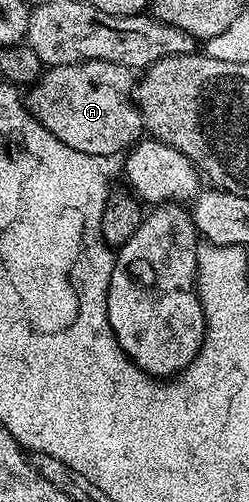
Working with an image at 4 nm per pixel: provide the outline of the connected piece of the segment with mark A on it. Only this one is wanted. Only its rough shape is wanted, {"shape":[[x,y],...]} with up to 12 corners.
{"shape":[[79,62],[27,87],[30,113],[78,152],[145,133],[129,67]]}

